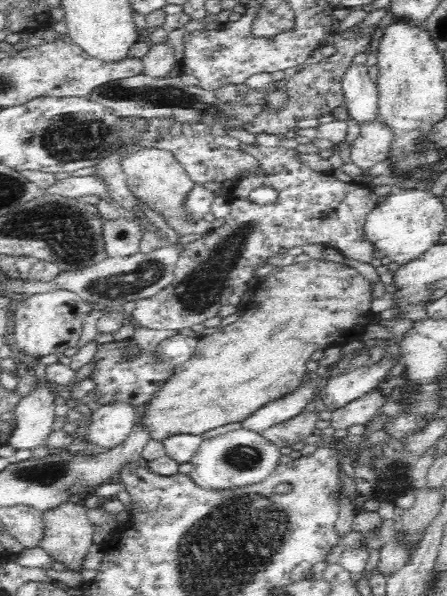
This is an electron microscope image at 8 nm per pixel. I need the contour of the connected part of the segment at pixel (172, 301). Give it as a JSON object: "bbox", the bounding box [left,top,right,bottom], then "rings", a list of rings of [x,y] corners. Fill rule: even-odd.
{"bbox":[131,144,380,330],"rings":[[[240,144],[241,152],[249,153],[253,155],[255,158],[259,159],[259,163],[261,163],[261,168],[264,170],[264,174],[262,176],[255,176],[254,174],[243,174],[243,176],[235,181],[233,190],[233,194],[235,194],[235,199],[231,201],[231,210],[229,214],[225,217],[226,222],[220,228],[213,229],[209,233],[192,237],[183,241],[183,248],[179,251],[179,258],[175,269],[175,276],[173,282],[166,286],[163,290],[160,290],[157,294],[151,296],[151,298],[143,298],[141,300],[136,301],[136,307],[132,311],[131,315],[136,320],[136,326],[140,326],[140,328],[148,328],[149,330],[163,330],[166,328],[167,330],[181,330],[182,328],[191,328],[191,326],[195,326],[195,324],[201,324],[205,320],[211,317],[215,317],[216,314],[220,311],[221,307],[228,303],[228,298],[235,287],[246,287],[246,285],[251,282],[254,278],[254,272],[259,267],[264,266],[266,264],[266,258],[270,257],[270,254],[289,251],[291,248],[295,246],[302,247],[307,243],[317,243],[323,246],[335,248],[340,251],[346,258],[358,260],[359,262],[371,262],[371,258],[373,258],[373,252],[376,251],[375,245],[369,240],[366,239],[366,235],[364,232],[364,226],[366,222],[366,218],[368,214],[377,206],[378,200],[380,197],[375,194],[375,192],[370,189],[368,186],[359,187],[355,183],[347,183],[339,180],[334,174],[327,175],[324,172],[313,171],[311,167],[304,164],[301,159],[297,157],[299,152],[295,148],[287,148],[284,146],[271,146],[265,147],[253,144]],[[265,186],[271,186],[277,191],[277,200],[273,203],[268,203],[265,205],[259,205],[251,201],[248,197],[248,193],[256,188],[261,188]]]}

